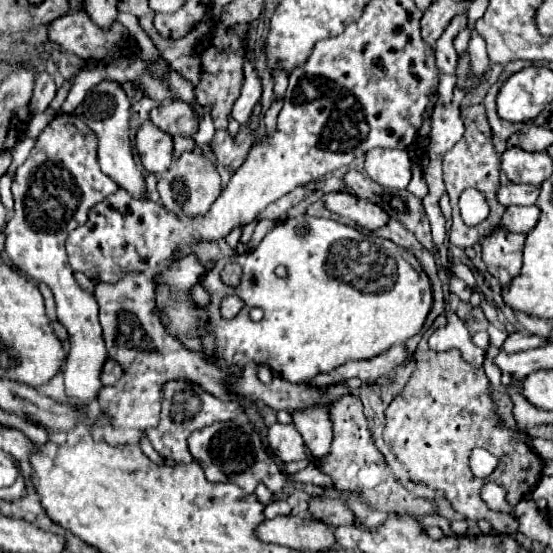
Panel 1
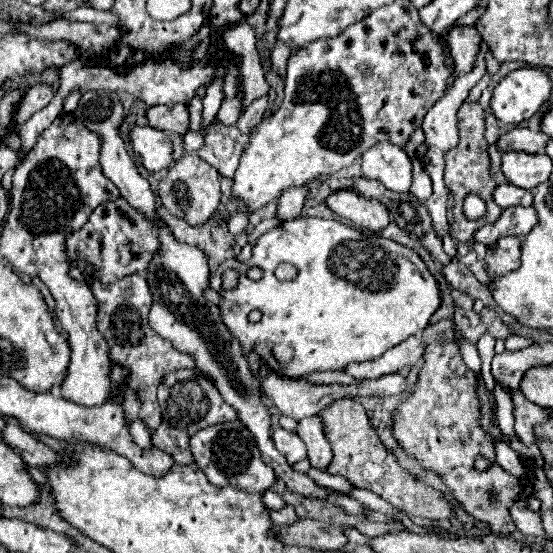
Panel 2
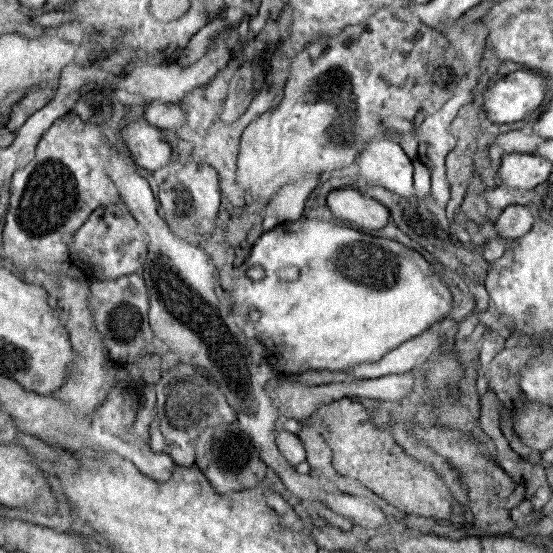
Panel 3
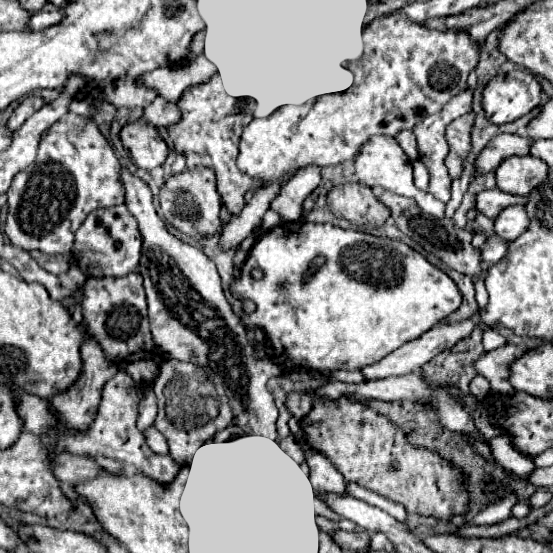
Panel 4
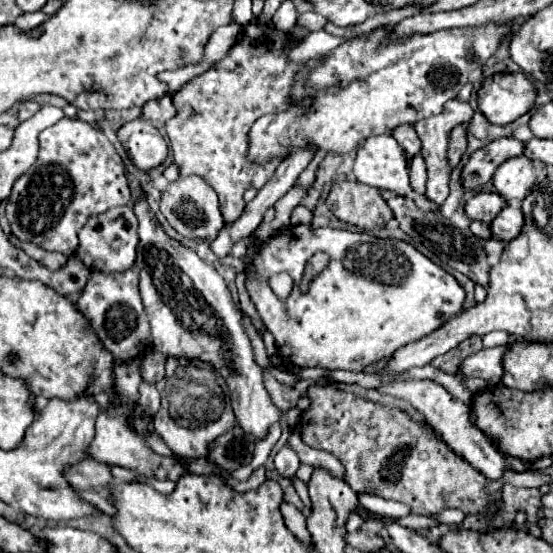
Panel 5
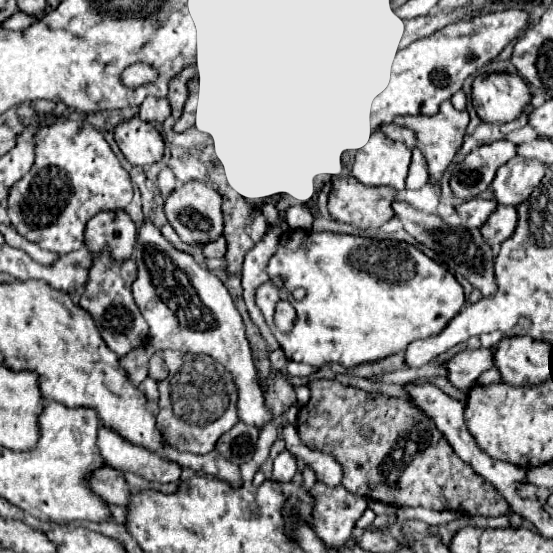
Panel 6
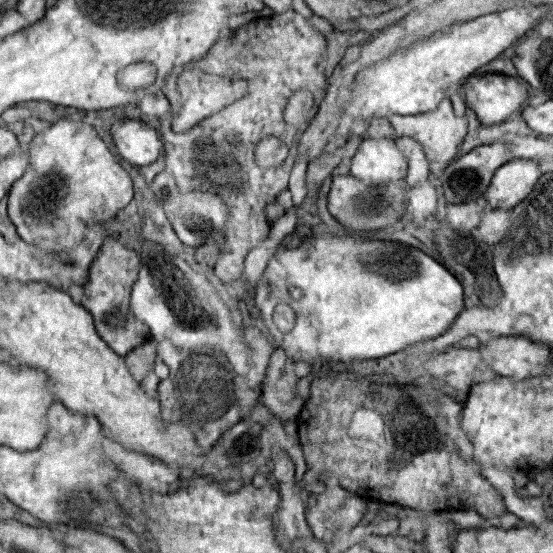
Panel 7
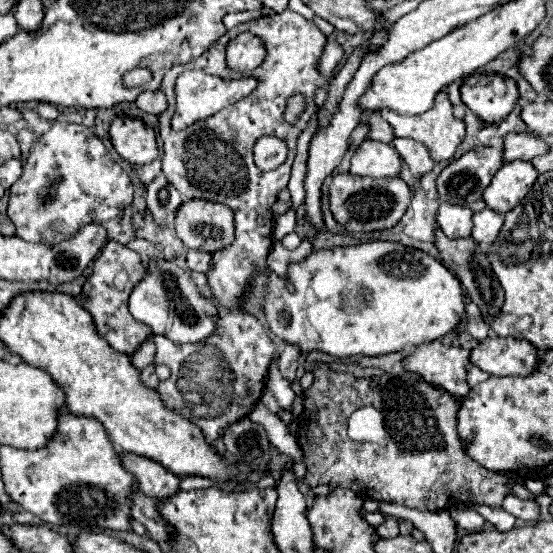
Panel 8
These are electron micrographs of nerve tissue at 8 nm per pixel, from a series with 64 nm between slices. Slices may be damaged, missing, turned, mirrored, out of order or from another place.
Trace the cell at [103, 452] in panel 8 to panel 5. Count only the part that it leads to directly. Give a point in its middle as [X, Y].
[34, 477]

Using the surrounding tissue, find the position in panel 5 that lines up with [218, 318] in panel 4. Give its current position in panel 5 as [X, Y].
[218, 318]

